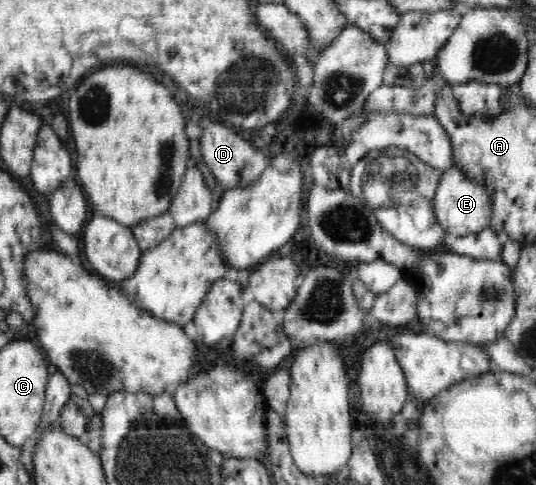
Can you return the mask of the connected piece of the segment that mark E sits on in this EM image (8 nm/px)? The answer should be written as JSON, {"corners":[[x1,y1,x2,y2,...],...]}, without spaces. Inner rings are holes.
{"corners":[[457,166,446,169,440,179,435,197,433,197,433,213,448,236,465,236,490,228,490,201,485,187,477,185]]}

